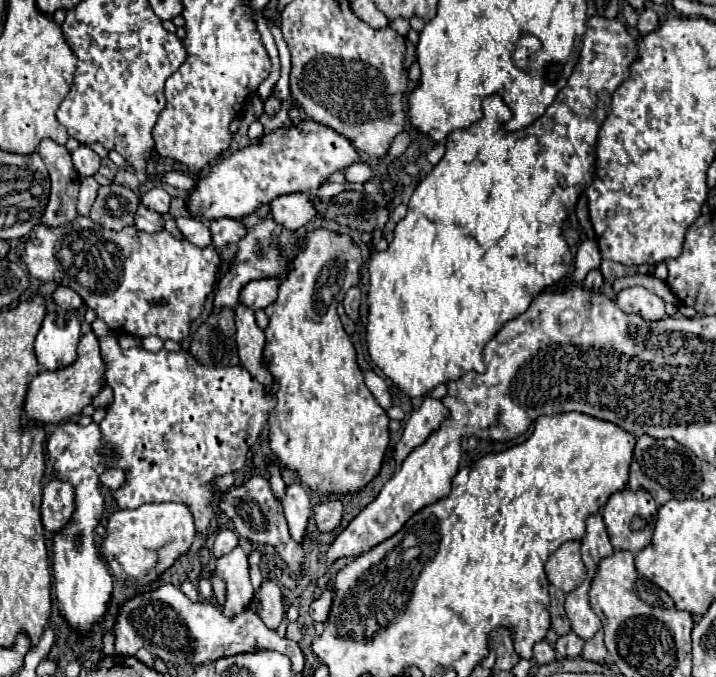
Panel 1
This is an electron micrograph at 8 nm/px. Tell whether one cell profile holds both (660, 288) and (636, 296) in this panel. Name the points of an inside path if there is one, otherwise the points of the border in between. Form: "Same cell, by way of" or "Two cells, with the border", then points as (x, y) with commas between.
Two cells, with the border (617, 292), (631, 286), (642, 286), (658, 295), (658, 297), (661, 297), (665, 303)

